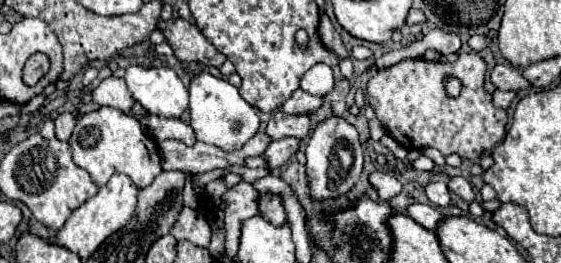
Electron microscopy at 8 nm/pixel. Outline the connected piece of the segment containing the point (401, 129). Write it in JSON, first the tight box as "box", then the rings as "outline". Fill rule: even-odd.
{"box":[367,53,507,161],"outline":[[[459,53],[459,59],[455,63],[431,63],[425,59],[405,59],[397,65],[391,65],[387,69],[377,71],[369,83],[367,83],[367,95],[369,105],[375,109],[377,119],[383,123],[383,127],[409,151],[409,149],[425,149],[435,147],[443,155],[457,153],[461,159],[477,161],[483,153],[489,153],[503,137],[505,137],[505,125],[507,125],[507,113],[503,109],[497,109],[491,101],[491,95],[483,89],[485,81],[485,61],[479,57],[479,53]],[[455,77],[461,81],[461,93],[459,97],[449,97],[445,91],[445,79]]]}

